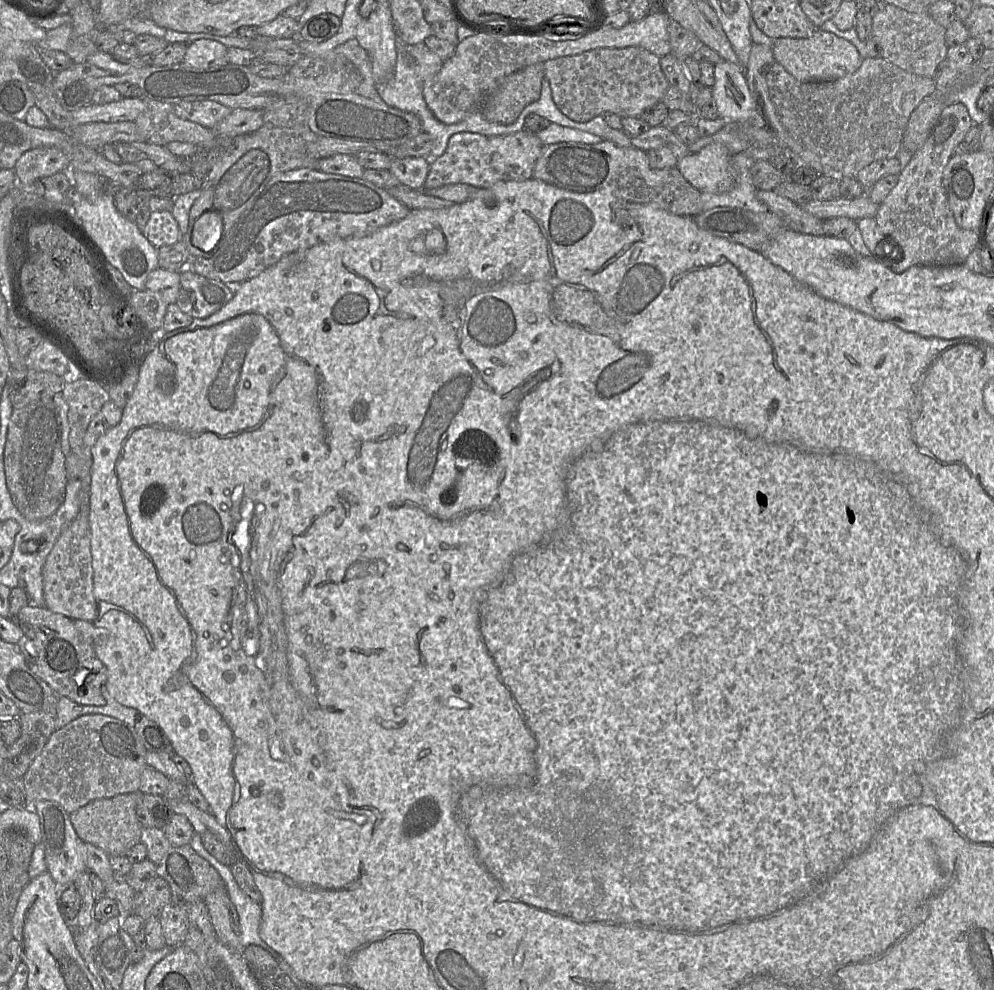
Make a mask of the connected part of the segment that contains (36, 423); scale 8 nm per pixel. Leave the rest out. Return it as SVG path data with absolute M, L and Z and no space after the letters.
M53 398L13 409L4 449L6 484L18 511L30 521L52 516L65 499L66 457L61 450L61 419Z

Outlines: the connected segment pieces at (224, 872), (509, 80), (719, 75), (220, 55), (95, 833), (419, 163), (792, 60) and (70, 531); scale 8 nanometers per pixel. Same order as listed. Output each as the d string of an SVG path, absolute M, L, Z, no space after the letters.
M194 832L190 845L198 855L206 859L217 870L223 879L230 899L238 913L242 947L246 948L249 945L258 945L267 950L275 959L278 957L280 960L283 960L284 958L267 945L259 935L262 920L261 905L252 900L240 889L232 874L231 868L220 863L205 849L201 834Z
M542 62L511 73L485 98L479 110L489 122L512 124L527 105L539 99L544 76Z
M721 60L714 65L714 76L712 94L719 117L728 123L750 123L766 128L766 121L750 93L745 69L741 65Z
M200 39L187 45L187 50L182 61L185 67L207 69L211 66L225 65L227 59L227 46L209 39Z
M137 791L93 800L70 814L71 823L83 842L93 844L109 856L127 856L141 838L143 826L137 818L136 807L142 795L142 792Z
M404 157L392 159L389 171L401 184L413 190L420 190L424 186L429 167L427 158Z
M820 29L808 38L779 38L772 46L775 62L781 64L795 79L801 82L828 82L852 74L864 60L849 41Z
M84 506L58 537L42 568L45 607L51 612L71 619L93 622L97 617L97 603L93 594L89 506Z

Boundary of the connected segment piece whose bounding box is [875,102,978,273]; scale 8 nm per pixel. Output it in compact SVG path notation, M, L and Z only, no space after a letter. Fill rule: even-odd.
M954 102L947 105L932 126L923 146L912 155L909 163L898 175L896 186L879 205L875 220L880 232L884 235L882 249L887 247L888 258L892 263L890 269L893 272L903 273L914 265L953 266L964 264L969 254L978 246L976 231L964 230L957 225L943 186L944 169L953 156L955 148L963 141L972 126L973 122L968 110L962 103ZM900 254L902 260L893 264Z

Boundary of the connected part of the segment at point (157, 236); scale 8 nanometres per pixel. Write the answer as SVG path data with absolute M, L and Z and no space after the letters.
M170 211L151 212L143 235L157 249L180 241L182 236Z

